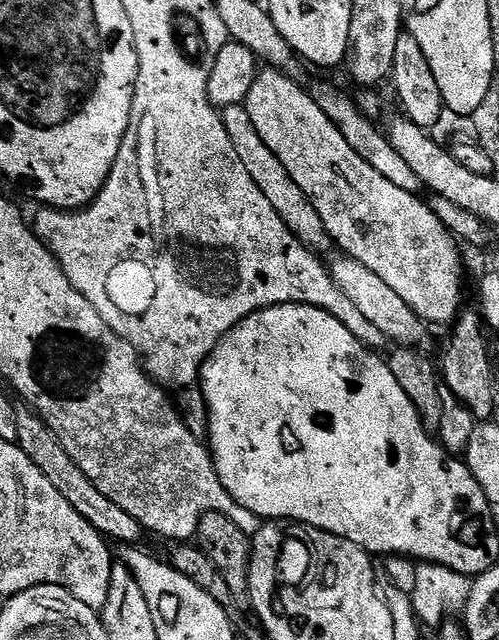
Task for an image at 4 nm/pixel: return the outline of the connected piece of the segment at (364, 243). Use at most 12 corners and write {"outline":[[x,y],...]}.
{"outline":[[260,70],[253,129],[332,244],[424,323],[464,306],[460,244]]}

